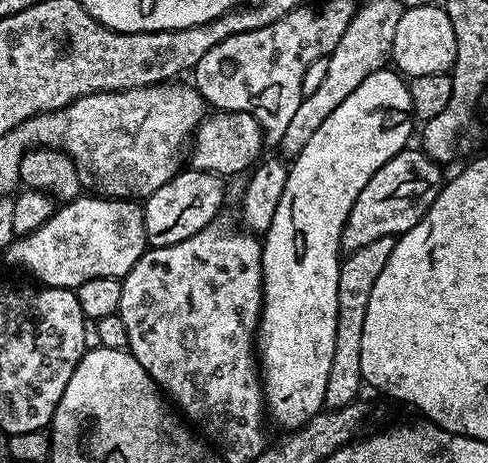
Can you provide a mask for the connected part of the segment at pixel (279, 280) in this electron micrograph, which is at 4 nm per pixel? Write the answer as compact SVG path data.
M383 69L364 77L332 113L328 113L328 118L322 122L320 129L308 137L308 145L300 149L298 155L293 156L286 172L284 181L284 193L280 193L280 205L276 205L276 214L272 217L272 225L264 233L261 240L262 245L262 317L258 320L258 333L256 336L256 354L260 360L260 374L262 377L262 394L264 396L264 407L274 418L274 423L278 427L283 427L282 431L289 433L297 431L299 427L308 422L312 417L316 417L318 412L326 407L326 390L328 389L328 369L332 369L332 353L336 349L336 317L338 316L338 269L340 266L340 248L342 245L342 226L348 221L348 213L360 197L360 189L368 185L372 173L380 169L380 165L387 163L393 155L399 155L407 146L410 139L410 130L416 127L415 120L412 118L412 97L407 80L403 78L397 70Z

